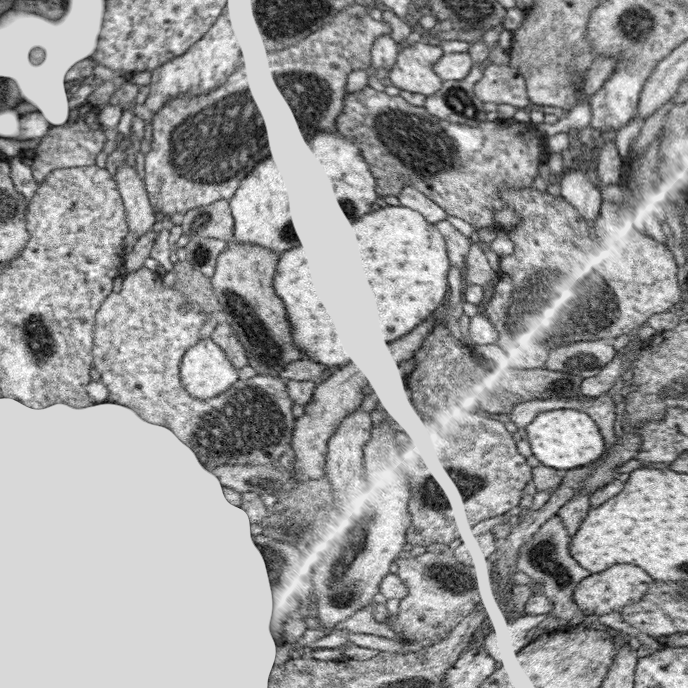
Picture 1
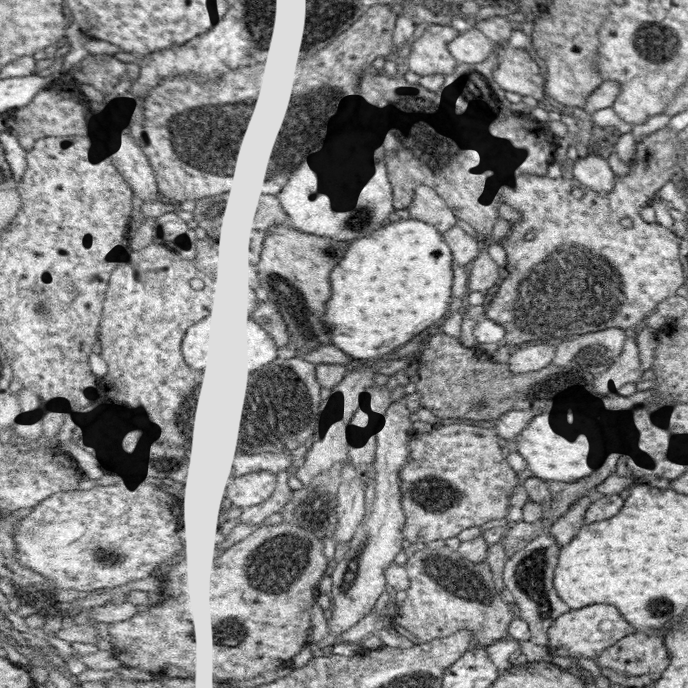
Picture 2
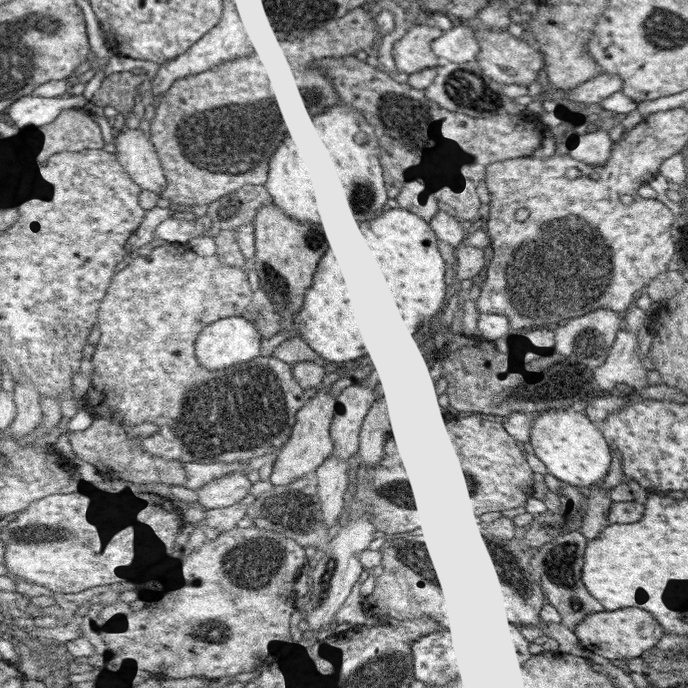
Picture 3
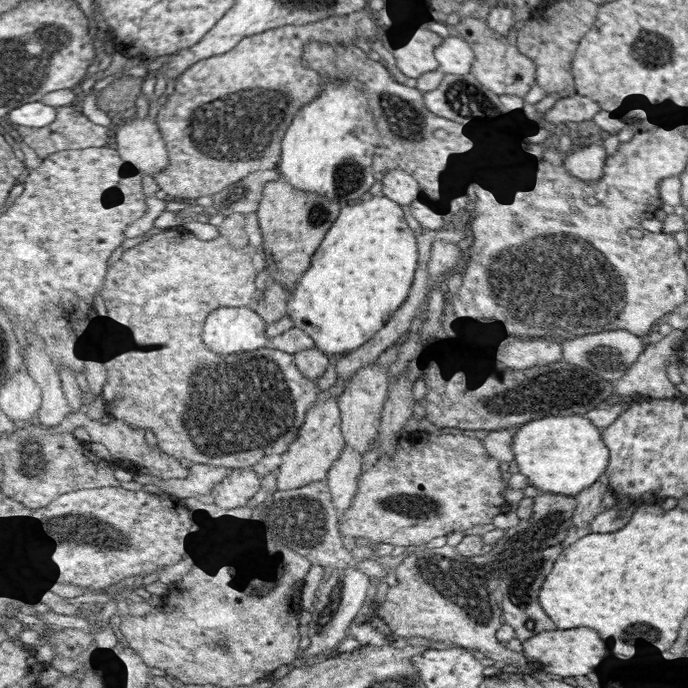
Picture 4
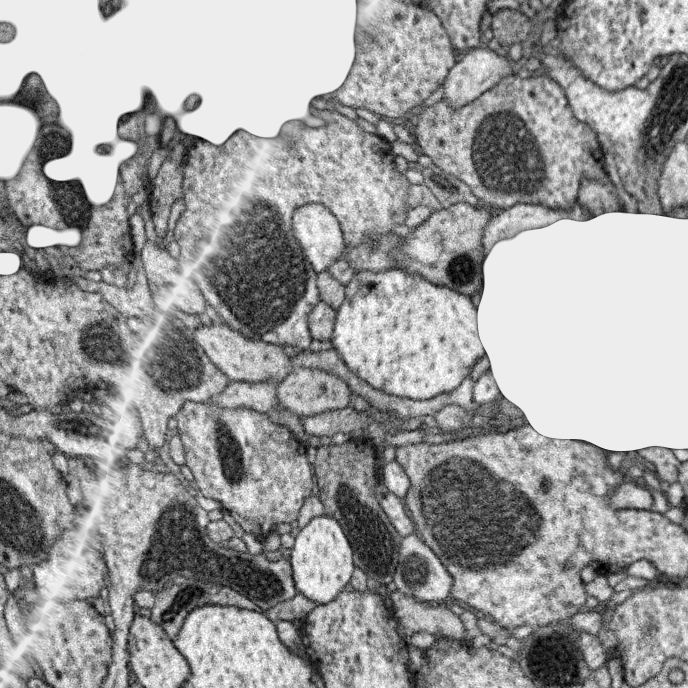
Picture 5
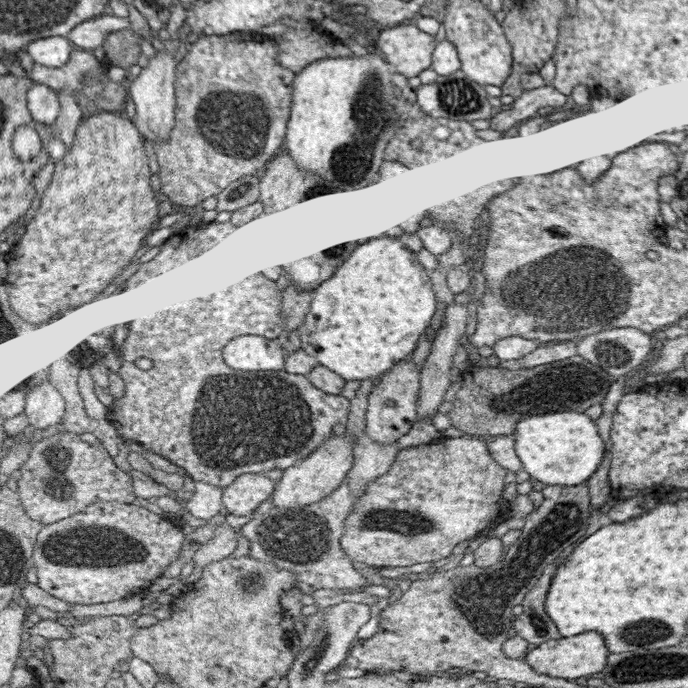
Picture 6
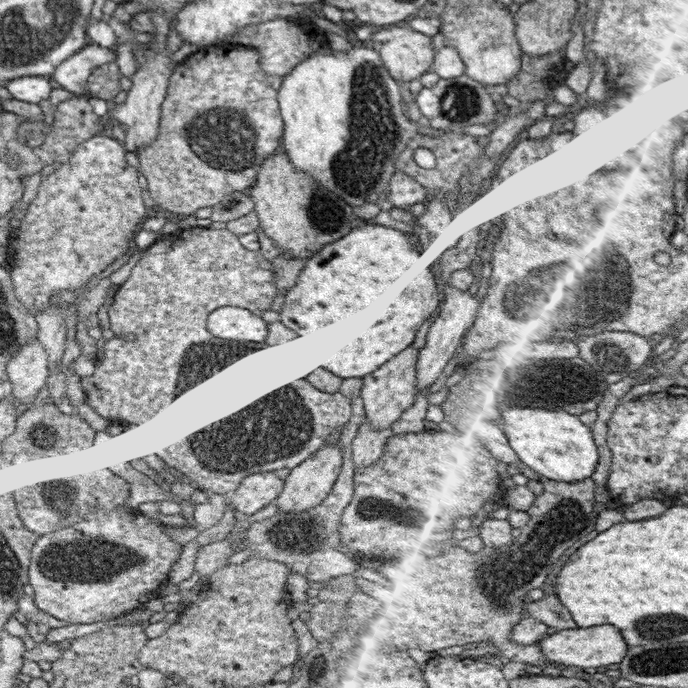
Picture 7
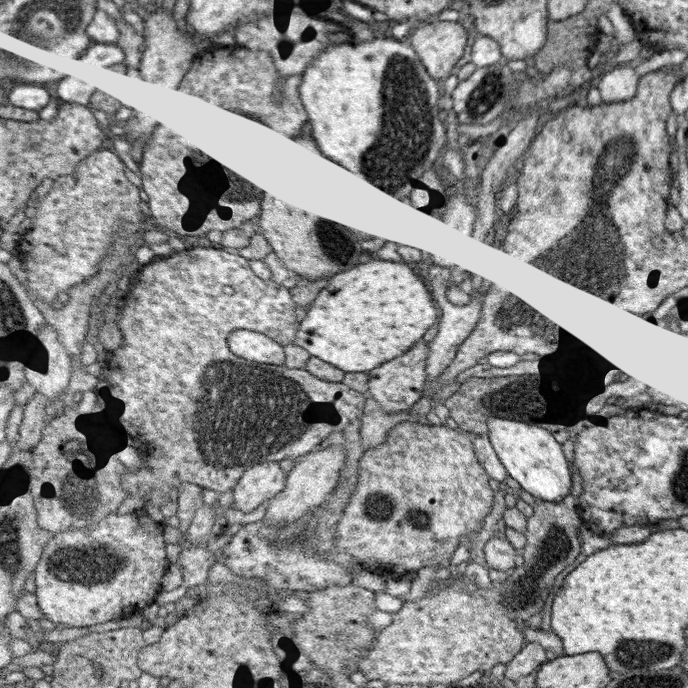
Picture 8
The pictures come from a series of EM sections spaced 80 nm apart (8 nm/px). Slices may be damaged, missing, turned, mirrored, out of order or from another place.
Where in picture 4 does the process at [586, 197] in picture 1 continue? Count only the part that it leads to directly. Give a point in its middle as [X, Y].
[585, 165]

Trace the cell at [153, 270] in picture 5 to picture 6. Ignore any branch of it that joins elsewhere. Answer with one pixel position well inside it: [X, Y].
[207, 501]

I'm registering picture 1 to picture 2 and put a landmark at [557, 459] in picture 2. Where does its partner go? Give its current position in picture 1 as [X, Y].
[562, 449]

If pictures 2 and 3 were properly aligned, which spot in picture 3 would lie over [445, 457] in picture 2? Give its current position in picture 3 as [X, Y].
[467, 447]

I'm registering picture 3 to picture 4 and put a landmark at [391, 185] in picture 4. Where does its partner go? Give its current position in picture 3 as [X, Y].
[410, 198]

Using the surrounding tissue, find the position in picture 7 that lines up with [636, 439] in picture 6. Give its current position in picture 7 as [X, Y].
[630, 445]

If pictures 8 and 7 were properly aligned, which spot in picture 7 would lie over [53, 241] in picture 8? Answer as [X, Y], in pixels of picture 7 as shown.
[50, 237]

